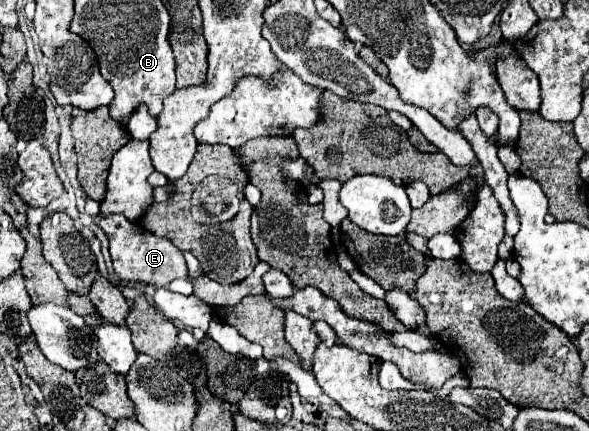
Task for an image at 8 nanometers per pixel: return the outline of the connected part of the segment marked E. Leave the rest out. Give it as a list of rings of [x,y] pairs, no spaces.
[[[96,216],[96,224],[106,232],[110,240],[110,256],[116,274],[128,282],[146,282],[154,286],[168,286],[174,278],[188,278],[184,254],[166,238],[158,238],[146,232],[138,224],[130,224],[124,216]]]

